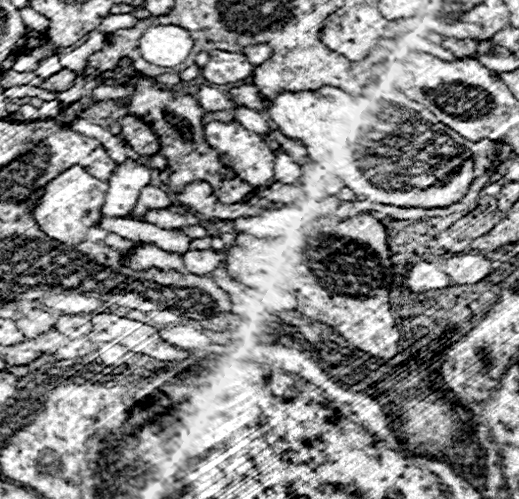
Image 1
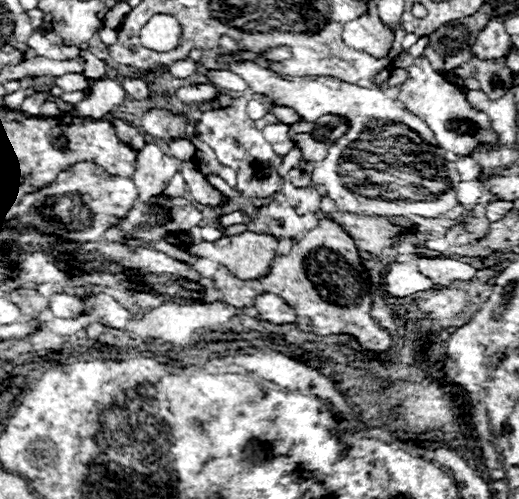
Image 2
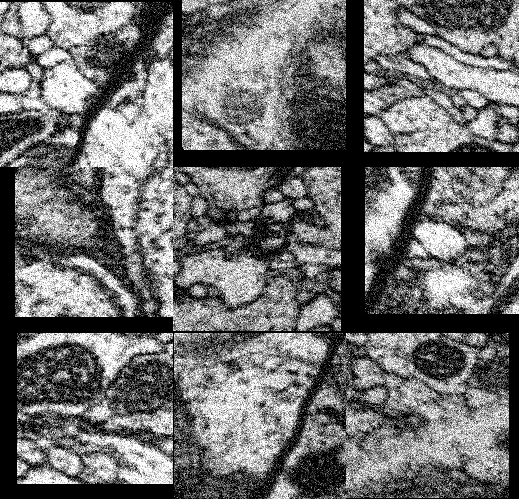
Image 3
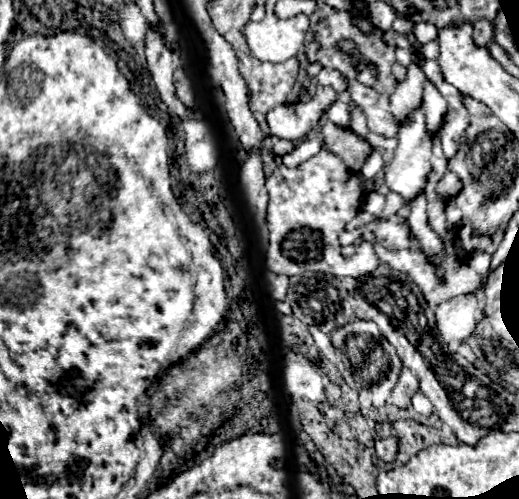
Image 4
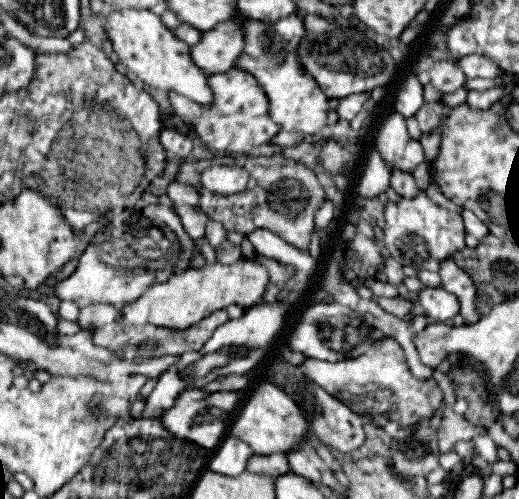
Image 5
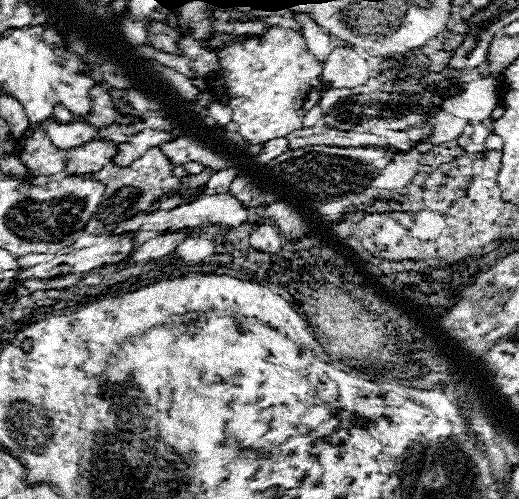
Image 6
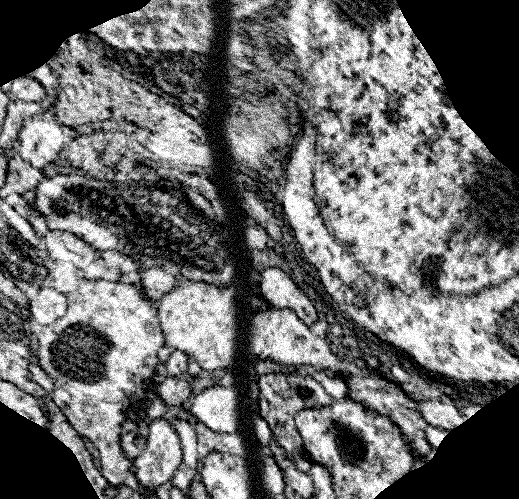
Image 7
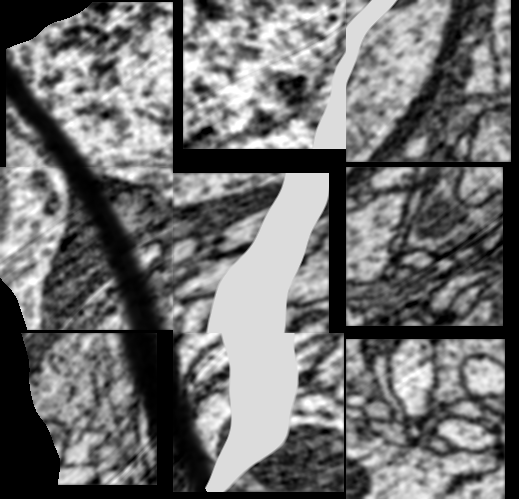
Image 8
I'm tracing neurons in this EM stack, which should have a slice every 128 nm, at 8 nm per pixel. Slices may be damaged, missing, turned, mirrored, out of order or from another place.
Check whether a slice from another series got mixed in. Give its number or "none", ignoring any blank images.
5

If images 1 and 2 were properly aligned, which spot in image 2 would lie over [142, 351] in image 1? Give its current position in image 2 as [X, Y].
[141, 345]

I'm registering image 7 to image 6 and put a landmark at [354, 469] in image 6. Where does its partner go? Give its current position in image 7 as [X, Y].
[404, 64]

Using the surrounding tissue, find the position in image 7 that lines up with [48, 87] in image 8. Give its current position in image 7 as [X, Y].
[377, 71]

